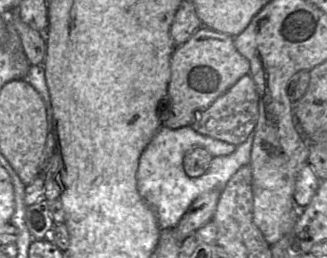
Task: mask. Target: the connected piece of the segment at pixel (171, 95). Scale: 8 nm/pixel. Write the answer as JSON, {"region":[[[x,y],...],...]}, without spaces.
{"region":[[[206,26],[199,27],[171,56],[171,76],[167,90],[169,116],[161,114],[162,126],[191,126],[198,115],[241,77],[250,74],[250,62],[236,48],[234,37]]]}

